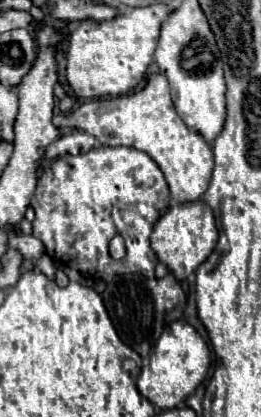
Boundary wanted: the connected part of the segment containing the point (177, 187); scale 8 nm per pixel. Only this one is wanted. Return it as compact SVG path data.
M149 74L147 84L131 94L121 94L111 100L95 100L95 102L85 102L79 108L75 108L71 114L67 114L67 124L73 128L79 128L91 136L95 136L103 146L129 146L147 152L157 166L161 168L163 176L169 187L171 198L175 202L193 202L203 196L209 184L209 176L213 172L213 148L211 144L195 130L191 130L181 116L175 112L175 106L169 96L169 84L163 74Z

